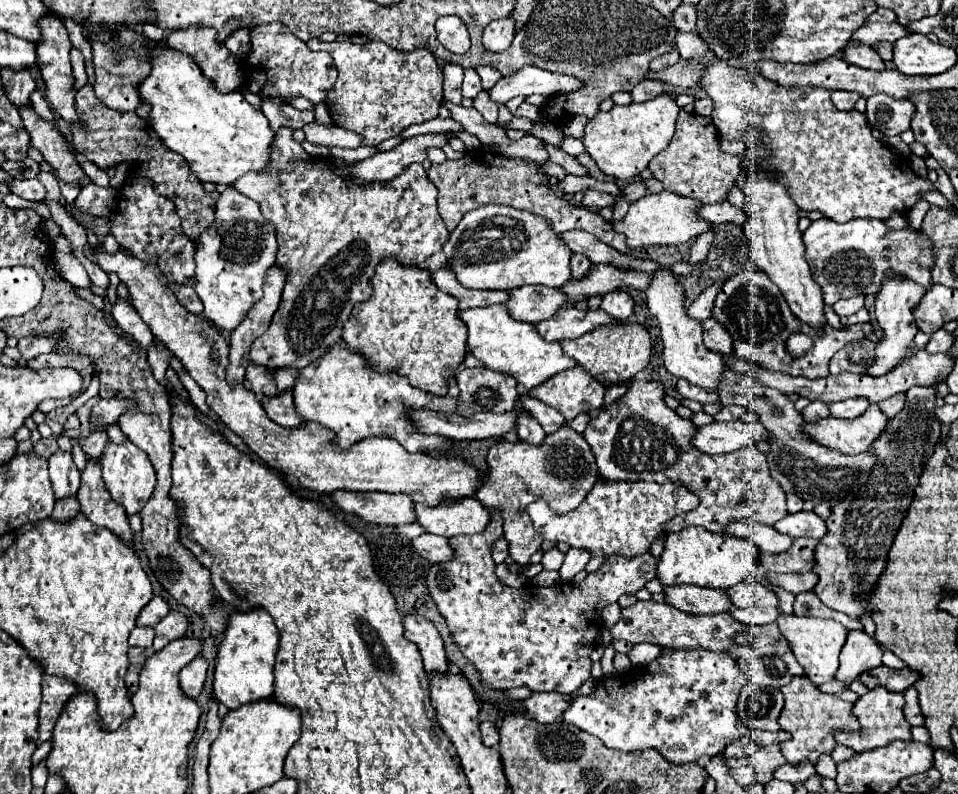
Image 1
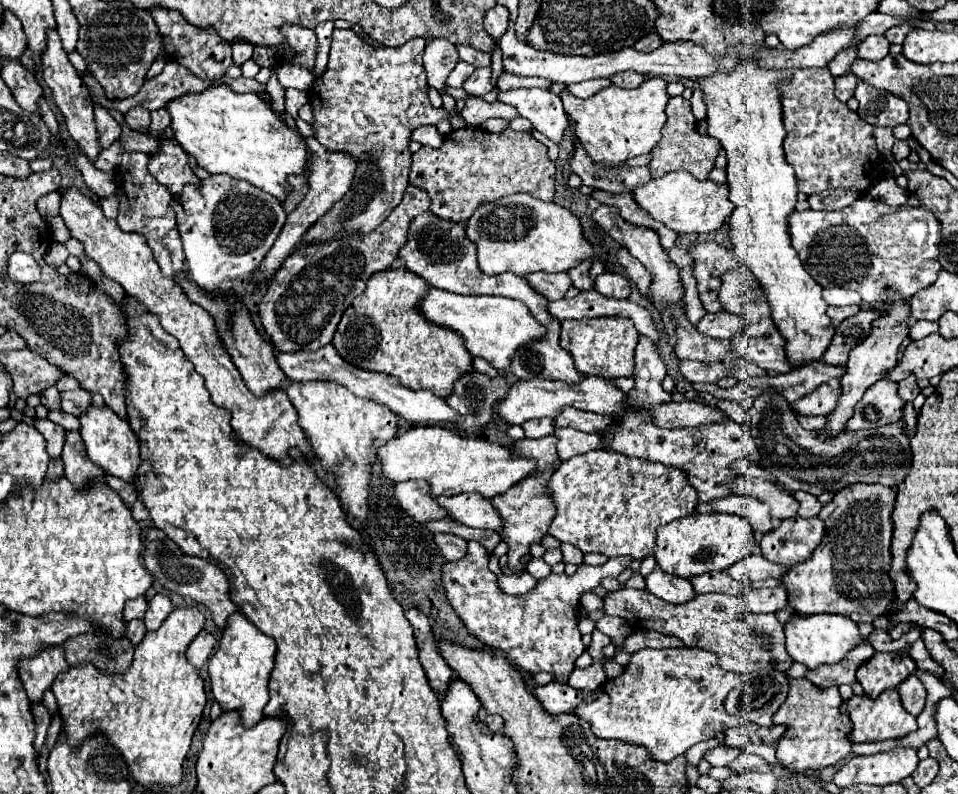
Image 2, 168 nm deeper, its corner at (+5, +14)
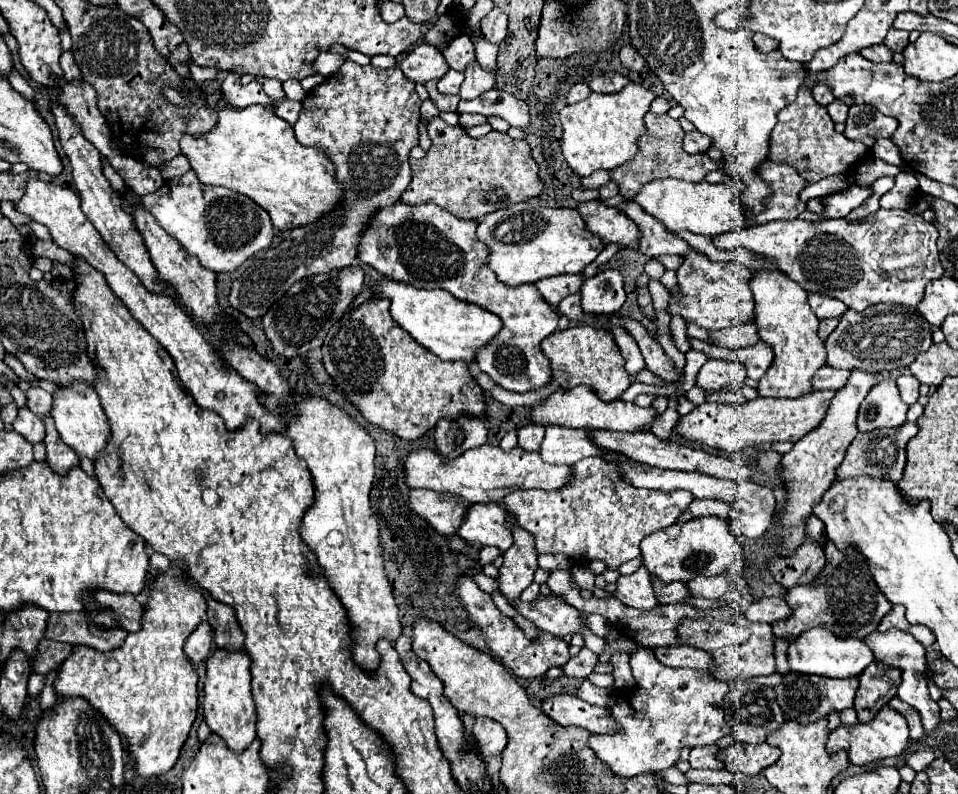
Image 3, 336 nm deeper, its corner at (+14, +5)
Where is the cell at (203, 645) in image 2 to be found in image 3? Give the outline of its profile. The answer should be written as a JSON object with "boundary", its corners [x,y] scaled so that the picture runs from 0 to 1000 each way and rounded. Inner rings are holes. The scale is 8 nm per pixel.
{"boundary":[[[211,782],[203,797],[194,805],[194,812],[192,812],[192,820],[194,825],[198,827],[198,832],[203,838],[207,838],[209,832],[213,832],[217,825],[219,825],[219,815],[221,815],[221,792],[217,787],[217,782]]]}

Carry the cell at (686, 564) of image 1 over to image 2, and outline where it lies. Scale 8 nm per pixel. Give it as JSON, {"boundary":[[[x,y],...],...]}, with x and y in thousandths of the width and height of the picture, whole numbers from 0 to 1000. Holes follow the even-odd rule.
{"boundary":[[[721,647],[686,665],[682,703],[690,718],[711,728],[723,728],[765,713],[769,705],[778,703],[786,688],[788,678],[780,655],[763,647]]]}

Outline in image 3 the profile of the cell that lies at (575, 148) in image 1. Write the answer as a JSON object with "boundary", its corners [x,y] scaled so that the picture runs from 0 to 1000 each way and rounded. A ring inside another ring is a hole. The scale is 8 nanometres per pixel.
{"boundary":[[[511,112],[503,117],[499,125],[491,125],[491,127],[482,125],[478,132],[478,142],[501,142],[507,147],[518,145],[543,162],[553,155],[551,132],[547,132],[547,127],[539,125],[537,120],[524,112]]]}

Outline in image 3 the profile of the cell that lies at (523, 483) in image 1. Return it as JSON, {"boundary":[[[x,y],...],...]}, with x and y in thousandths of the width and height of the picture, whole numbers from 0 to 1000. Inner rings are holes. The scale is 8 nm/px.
{"boundary":[[[537,661],[537,686],[526,696],[526,709],[522,714],[522,744],[530,757],[543,754],[543,747],[557,732],[562,717],[557,696],[557,676]]]}

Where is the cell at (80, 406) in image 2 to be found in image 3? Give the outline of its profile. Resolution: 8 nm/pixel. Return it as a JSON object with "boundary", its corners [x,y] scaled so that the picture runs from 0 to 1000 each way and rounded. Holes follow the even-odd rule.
{"boundary":[[[33,485],[33,487],[27,492],[27,513],[29,513],[33,520],[38,520],[40,525],[52,523],[52,505],[54,505],[54,497],[48,495],[48,492],[44,492],[42,487],[35,487],[35,485]]]}

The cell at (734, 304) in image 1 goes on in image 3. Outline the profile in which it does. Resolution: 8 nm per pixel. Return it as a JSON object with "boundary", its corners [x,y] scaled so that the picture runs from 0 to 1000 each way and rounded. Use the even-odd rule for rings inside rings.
{"boundary":[[[793,429],[785,437],[777,437],[777,440],[770,440],[770,442],[764,442],[764,452],[766,455],[772,455],[779,467],[781,467],[781,475],[791,480],[800,467],[802,462],[806,460],[806,452],[808,452],[808,442],[802,432]]]}

